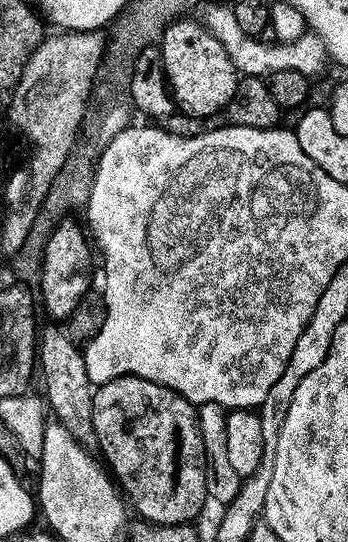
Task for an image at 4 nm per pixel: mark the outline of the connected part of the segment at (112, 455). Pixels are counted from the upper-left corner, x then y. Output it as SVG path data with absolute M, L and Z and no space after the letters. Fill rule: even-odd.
M132 374L109 380L93 393L93 432L106 469L113 475L130 509L134 513L136 510L142 521L157 526L191 524L202 512L203 505L208 505L207 453L199 431L199 416L193 403L177 392Z

